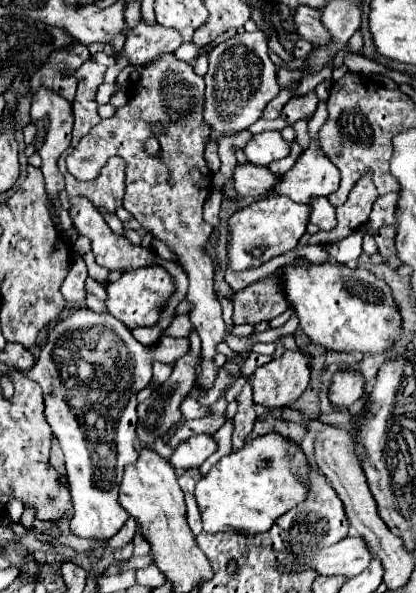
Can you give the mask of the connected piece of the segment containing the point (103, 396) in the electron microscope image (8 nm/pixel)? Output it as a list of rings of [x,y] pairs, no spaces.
[[[78,309],[68,319],[58,321],[48,335],[48,343],[40,351],[36,365],[26,373],[32,381],[36,381],[44,391],[44,405],[46,405],[46,421],[50,423],[54,435],[60,441],[64,451],[70,495],[74,503],[74,517],[70,519],[70,529],[78,537],[94,537],[106,541],[108,537],[116,535],[122,525],[126,523],[126,509],[118,505],[118,487],[122,481],[122,471],[128,463],[138,459],[136,451],[136,393],[150,383],[152,377],[152,363],[154,361],[178,361],[190,349],[190,341],[162,337],[158,349],[144,347],[138,343],[130,329],[122,325],[112,315],[100,315],[92,309]]]

